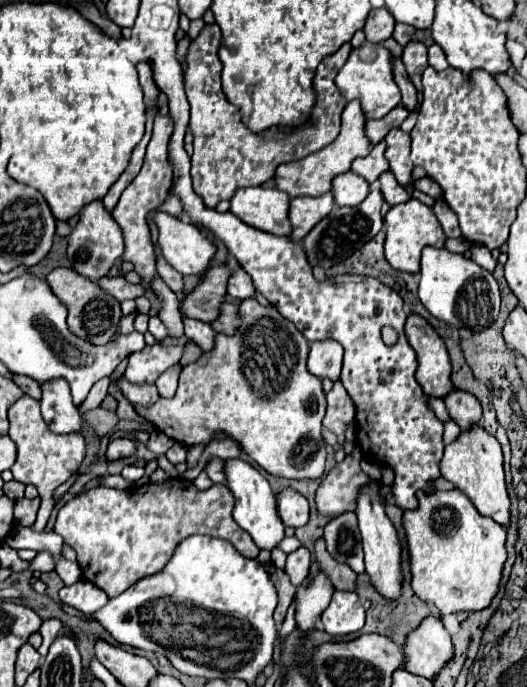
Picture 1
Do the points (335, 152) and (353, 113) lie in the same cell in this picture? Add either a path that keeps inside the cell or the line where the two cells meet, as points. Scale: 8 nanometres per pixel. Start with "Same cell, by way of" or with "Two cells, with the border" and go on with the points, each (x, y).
Same cell, by way of (346, 132)

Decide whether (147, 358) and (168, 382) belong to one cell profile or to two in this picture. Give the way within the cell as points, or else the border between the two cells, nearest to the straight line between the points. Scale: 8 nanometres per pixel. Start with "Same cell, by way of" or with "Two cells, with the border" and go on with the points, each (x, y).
Two cells, with the border (155, 383), (162, 376), (162, 373), (165, 373), (170, 367), (179, 364)

